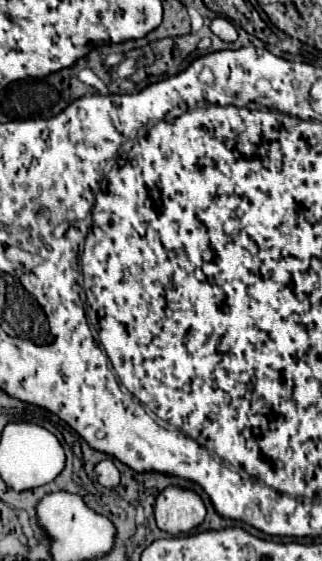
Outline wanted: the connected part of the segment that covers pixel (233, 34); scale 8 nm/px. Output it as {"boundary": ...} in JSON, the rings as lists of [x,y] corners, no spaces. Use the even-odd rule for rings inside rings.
{"boundary":[[[223,16],[213,18],[211,30],[213,30],[213,34],[217,34],[217,36],[219,36],[221,40],[225,40],[225,42],[235,42],[235,40],[237,40],[237,30],[235,30],[235,26],[231,24],[231,20],[227,20],[227,18],[223,18]]]}

